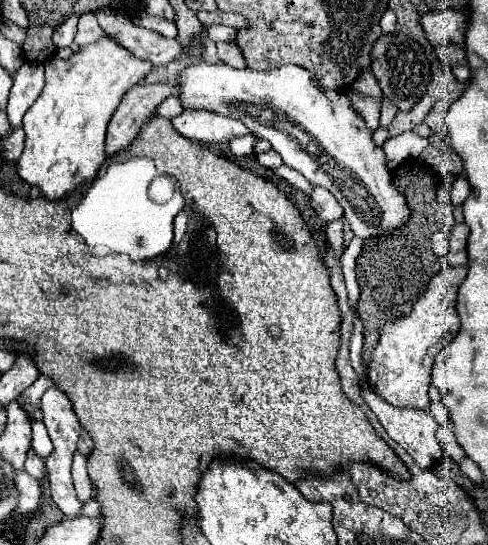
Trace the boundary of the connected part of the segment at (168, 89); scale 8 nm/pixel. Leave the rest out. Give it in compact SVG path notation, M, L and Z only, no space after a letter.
M135 85L129 89L109 121L109 139L105 141L107 155L129 147L143 123L155 115L155 107L165 97L177 95L177 91L173 85Z

